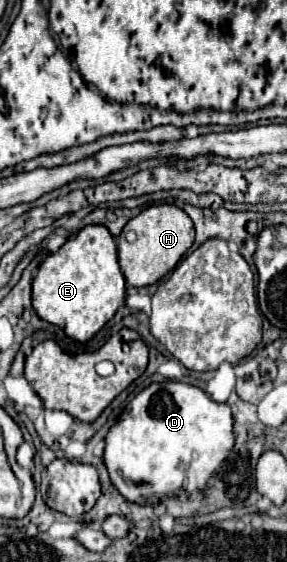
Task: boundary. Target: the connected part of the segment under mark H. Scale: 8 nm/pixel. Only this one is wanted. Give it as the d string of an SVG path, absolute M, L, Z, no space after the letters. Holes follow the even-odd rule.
M160 204L160 206L150 206L150 208L142 210L138 216L134 216L124 226L122 234L116 238L120 268L122 268L122 274L126 278L126 284L128 286L150 286L150 284L158 282L160 278L164 278L168 272L174 270L174 266L190 250L192 242L194 242L192 220L178 206ZM130 230L136 232L134 242L128 242L124 238L124 234Z

